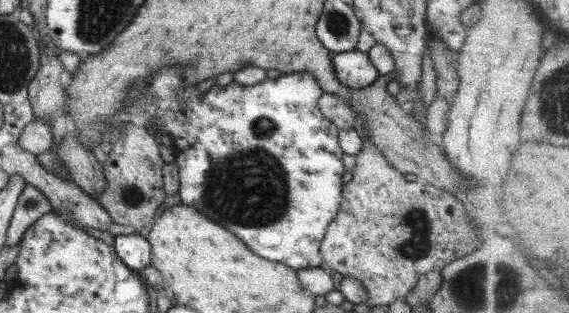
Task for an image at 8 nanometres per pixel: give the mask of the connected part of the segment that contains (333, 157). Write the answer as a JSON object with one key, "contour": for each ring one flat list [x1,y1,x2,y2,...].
{"contour":[[173,65,173,67,165,67,163,71,153,72,144,81,133,85,135,96,125,100,125,113,129,113,129,115,137,114,139,117,143,117,145,125,151,125,151,119,153,119,153,133,156,133,157,137,169,135,169,138,172,139,175,148,174,163,178,167,180,177,180,187,176,200,185,203,189,207,195,207,199,213,207,215,208,219,214,220,215,223,227,228,239,239,242,239,243,243,251,248,251,251,254,251,263,259,284,263,294,270,307,269,307,267,321,268,321,263,324,262,319,253,321,241,323,241,323,237,332,223,331,221,335,219,337,212,340,210,343,189,342,177,345,173,345,167,341,159,344,151,339,145,337,126,323,117,318,107,318,99,324,92,312,76,305,72,285,73,280,75,278,79,266,78,262,83,255,86,243,86,236,82,232,82,227,86,223,85,223,87,213,85,207,91,203,91,203,94,200,94,197,85,187,84,184,87,183,67]]}

